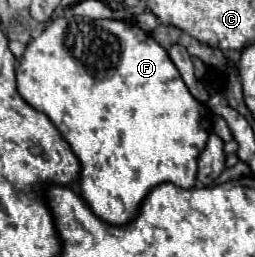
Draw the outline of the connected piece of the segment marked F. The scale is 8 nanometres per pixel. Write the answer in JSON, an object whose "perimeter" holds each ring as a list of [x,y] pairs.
{"perimeter":[[[59,17],[55,19],[51,25],[47,25],[43,29],[43,33],[35,39],[29,41],[23,57],[19,59],[19,67],[17,67],[17,91],[19,95],[37,111],[45,113],[53,125],[59,129],[59,133],[63,135],[63,139],[71,145],[73,153],[77,155],[77,159],[81,161],[81,175],[79,175],[79,187],[81,187],[81,197],[87,201],[87,205],[91,207],[91,211],[101,217],[103,221],[111,223],[111,225],[125,225],[127,221],[131,221],[131,217],[135,217],[141,201],[145,199],[145,195],[157,187],[159,183],[173,183],[177,187],[183,189],[191,189],[195,185],[195,177],[197,177],[197,157],[203,149],[203,145],[207,143],[209,131],[211,131],[211,113],[209,109],[199,103],[189,89],[185,87],[177,67],[173,65],[173,61],[169,59],[167,51],[145,31],[141,31],[137,25],[129,25],[127,21],[111,21],[111,19],[85,19],[85,17]]]}

